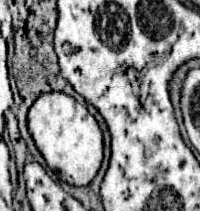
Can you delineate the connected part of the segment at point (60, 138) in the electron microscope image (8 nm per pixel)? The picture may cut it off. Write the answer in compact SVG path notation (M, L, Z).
M51 91L43 93L43 97L39 97L35 105L31 105L27 119L29 133L51 171L55 171L59 179L69 185L89 185L103 161L103 139L101 129L87 107L65 93Z

